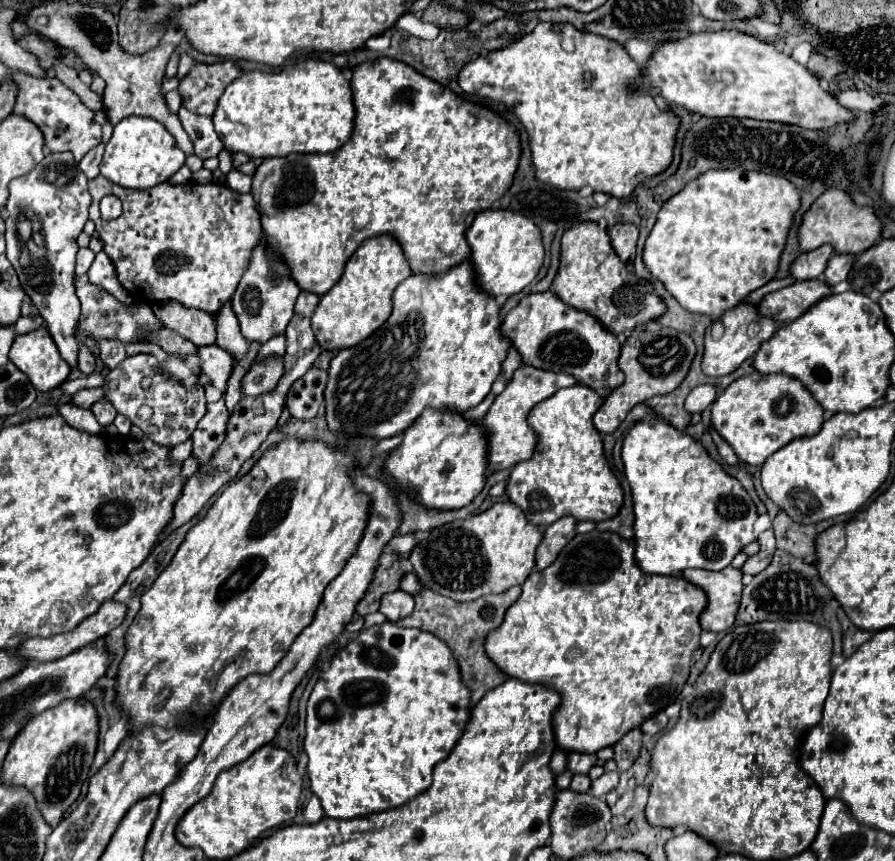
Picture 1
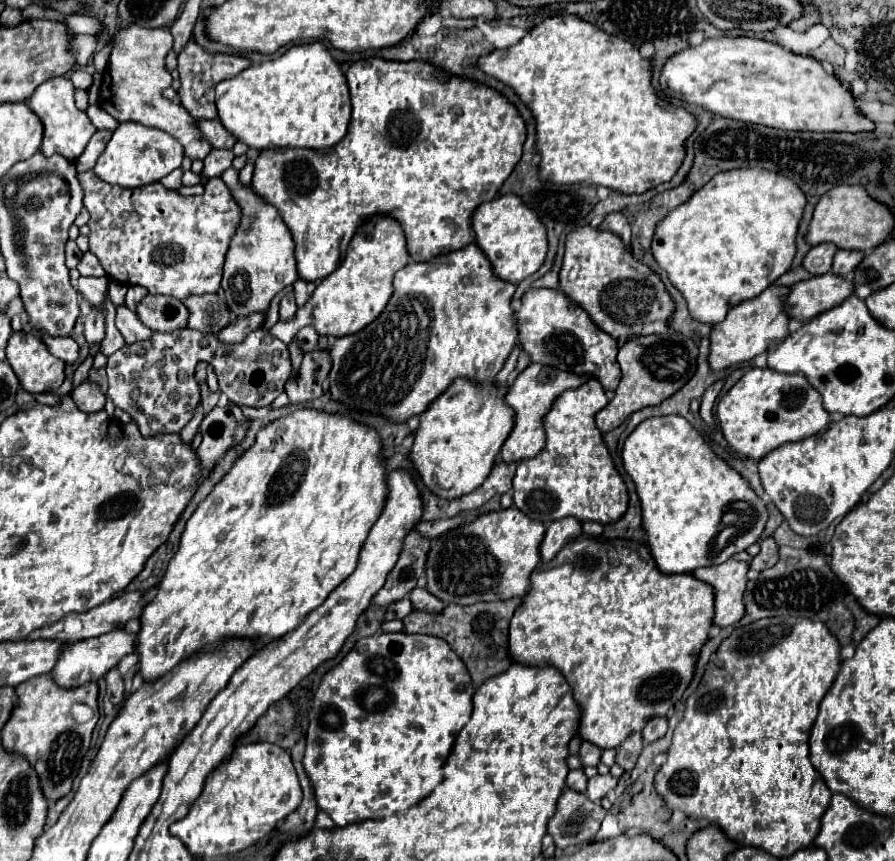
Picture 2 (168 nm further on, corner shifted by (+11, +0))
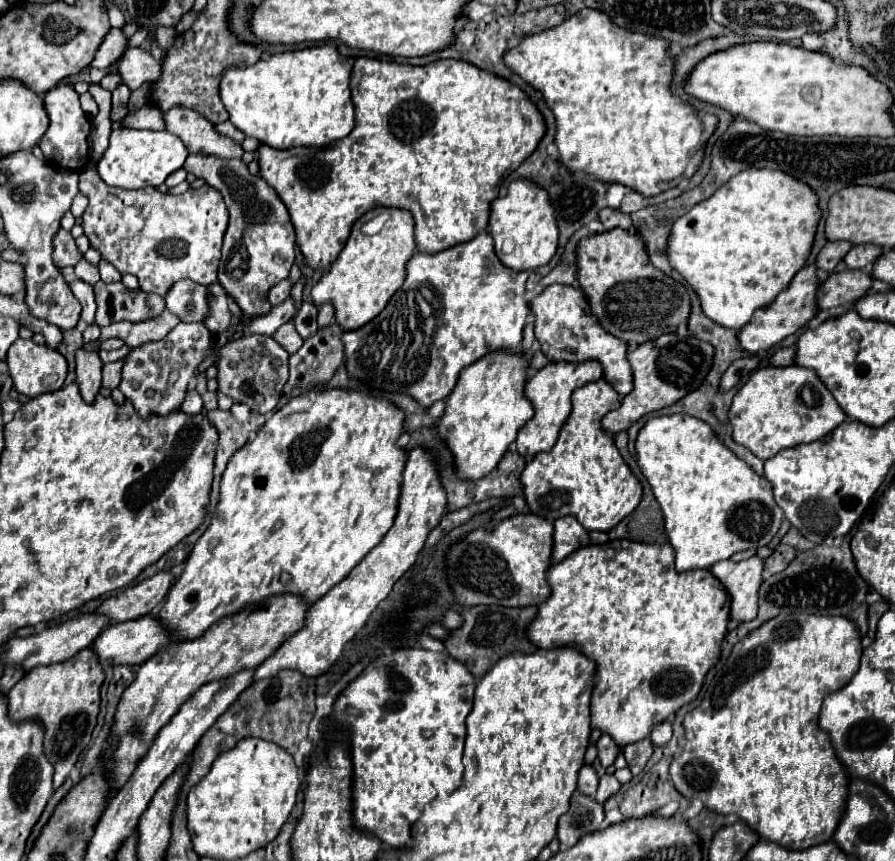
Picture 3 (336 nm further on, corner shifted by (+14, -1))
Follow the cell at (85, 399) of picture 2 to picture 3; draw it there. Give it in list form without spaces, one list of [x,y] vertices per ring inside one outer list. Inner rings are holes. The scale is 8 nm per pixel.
[[[80,348],[76,352],[76,384],[86,402],[92,402],[102,384],[102,360],[98,350]]]

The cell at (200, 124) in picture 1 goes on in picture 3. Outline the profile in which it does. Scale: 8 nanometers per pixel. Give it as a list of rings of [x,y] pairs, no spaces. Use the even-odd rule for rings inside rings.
[[[226,120],[226,122],[222,122],[222,124],[216,124],[216,130],[220,132],[220,134],[224,134],[224,136],[228,136],[228,138],[232,138],[232,140],[236,140],[236,142],[242,142],[246,136],[230,122],[230,120]]]

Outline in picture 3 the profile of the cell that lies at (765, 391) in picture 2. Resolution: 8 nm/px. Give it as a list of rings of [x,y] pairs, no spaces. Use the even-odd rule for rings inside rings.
[[[802,366],[758,368],[734,396],[728,416],[734,426],[732,438],[762,460],[772,458],[782,448],[820,440],[846,420],[844,410],[824,384],[820,392],[818,374]]]

